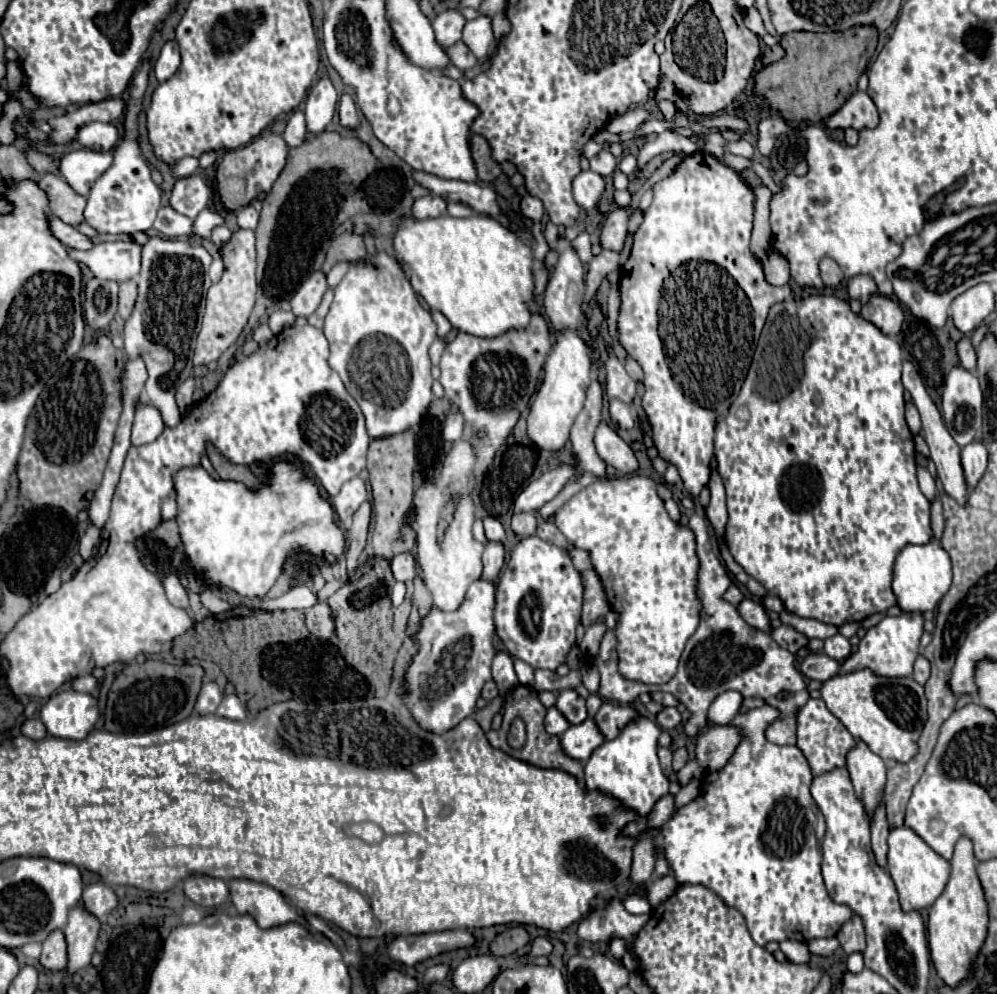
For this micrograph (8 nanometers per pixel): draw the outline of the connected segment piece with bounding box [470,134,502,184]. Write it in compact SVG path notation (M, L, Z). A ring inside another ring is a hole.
M480 134L470 136L470 152L472 152L472 160L474 160L474 166L476 166L480 182L490 184L502 174L500 164L496 160L492 160L488 142Z

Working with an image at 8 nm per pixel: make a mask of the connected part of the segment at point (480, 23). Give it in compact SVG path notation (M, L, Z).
M478 16L476 20L468 22L462 30L462 42L474 52L474 56L478 60L488 56L488 48L494 42L494 34L492 34L492 24L490 18L486 16Z

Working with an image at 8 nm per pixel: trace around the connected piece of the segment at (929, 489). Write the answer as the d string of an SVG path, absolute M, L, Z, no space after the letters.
M918 466L918 482L920 482L922 494L924 494L928 500L932 500L932 498L936 496L936 484L934 484L932 474L930 474L926 468L922 468L922 466Z

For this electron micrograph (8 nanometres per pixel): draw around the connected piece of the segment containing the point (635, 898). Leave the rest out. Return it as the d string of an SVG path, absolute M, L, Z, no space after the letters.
M630 894L626 900L624 900L624 906L630 914L650 914L652 912L652 906L648 902L648 898L644 894Z

